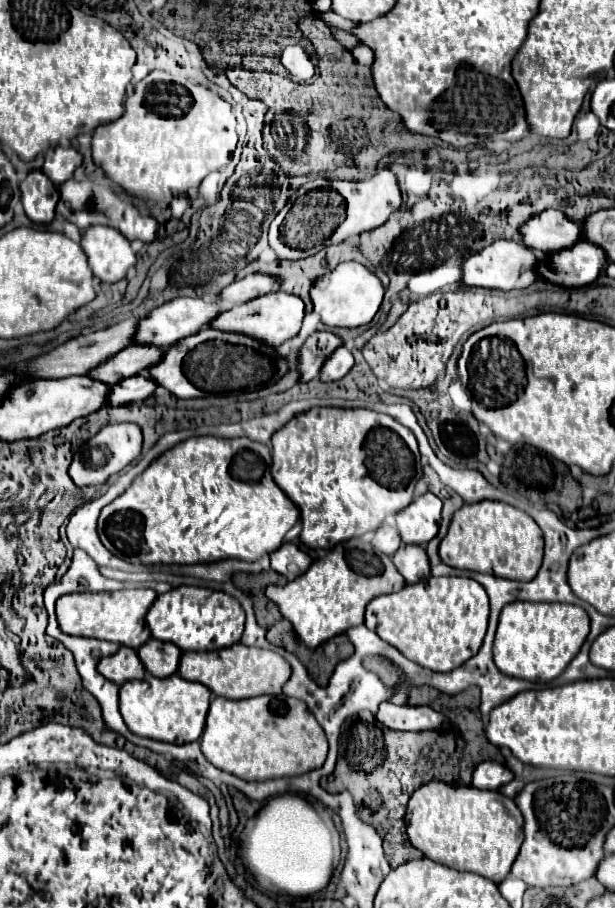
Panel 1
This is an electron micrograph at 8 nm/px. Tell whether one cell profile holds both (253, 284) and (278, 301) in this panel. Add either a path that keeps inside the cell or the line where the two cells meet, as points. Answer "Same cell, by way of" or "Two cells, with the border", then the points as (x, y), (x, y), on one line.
Two cells, with the border (221, 312), (233, 309), (235, 306), (243, 305), (244, 303), (251, 301), (252, 299), (257, 299), (262, 295), (267, 295), (271, 292), (279, 290)

